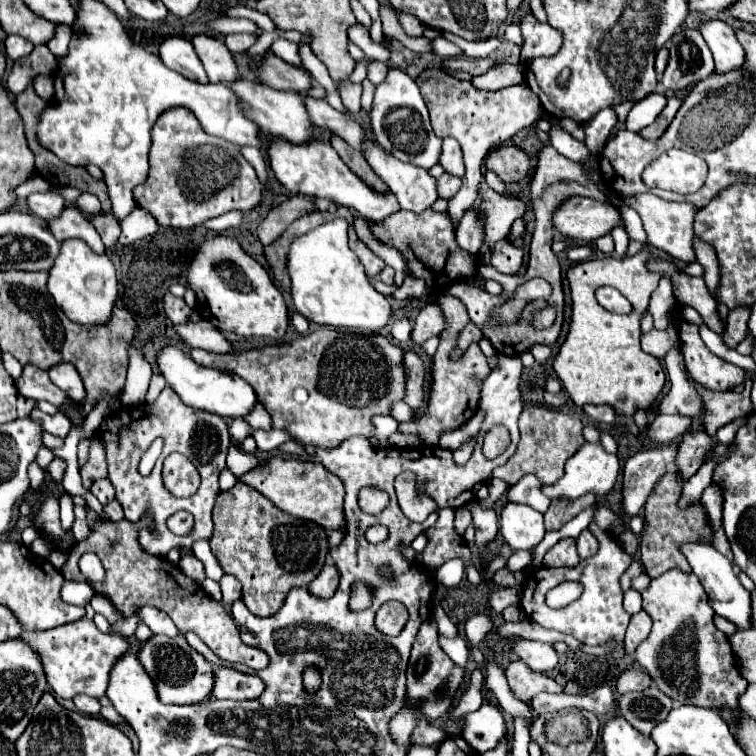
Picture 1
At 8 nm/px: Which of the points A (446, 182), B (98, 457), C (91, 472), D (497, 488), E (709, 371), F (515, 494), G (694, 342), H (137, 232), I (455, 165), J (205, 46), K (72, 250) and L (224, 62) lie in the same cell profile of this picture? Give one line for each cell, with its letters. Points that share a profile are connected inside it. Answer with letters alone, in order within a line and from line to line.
A
B C
D
E G
F
H
I
J L
K

